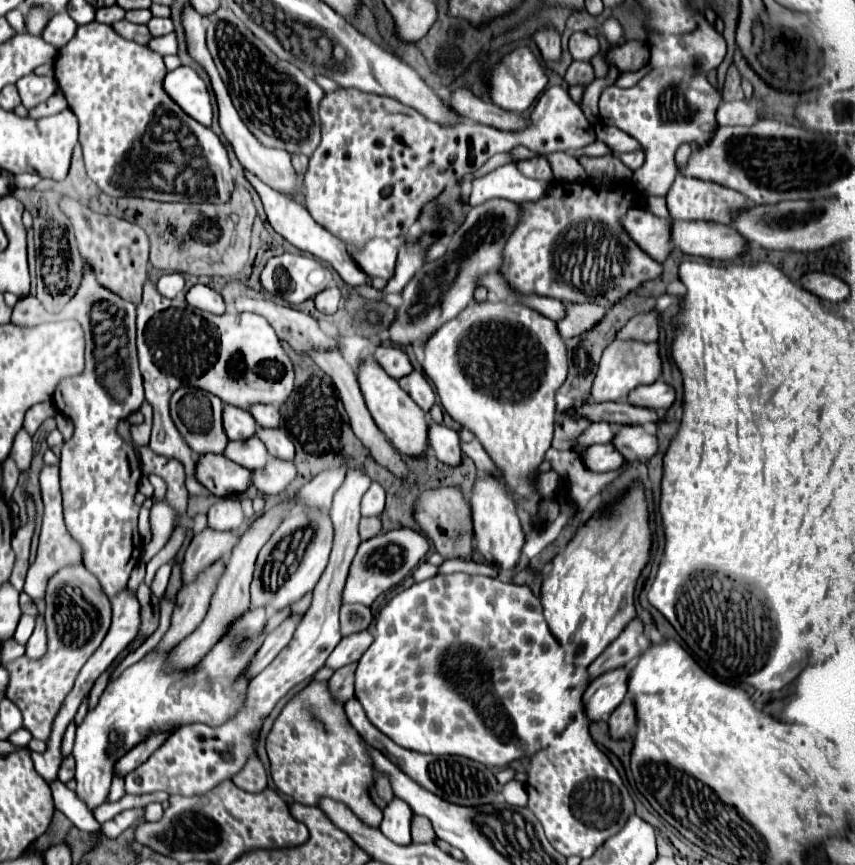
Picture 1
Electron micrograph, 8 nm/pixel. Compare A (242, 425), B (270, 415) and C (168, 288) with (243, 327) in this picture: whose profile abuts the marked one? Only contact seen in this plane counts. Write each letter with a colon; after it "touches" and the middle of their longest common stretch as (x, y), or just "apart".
A: touches (236, 406)
B: touches (263, 404)
C: touches (165, 296)

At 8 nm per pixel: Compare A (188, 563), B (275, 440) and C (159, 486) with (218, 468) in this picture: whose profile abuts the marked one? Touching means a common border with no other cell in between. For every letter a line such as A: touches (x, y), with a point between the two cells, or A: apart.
A: apart
B: apart
C: apart

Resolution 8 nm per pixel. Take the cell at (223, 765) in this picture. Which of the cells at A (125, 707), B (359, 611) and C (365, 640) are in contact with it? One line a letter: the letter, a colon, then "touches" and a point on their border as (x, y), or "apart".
A: touches (222, 721)
B: touches (339, 621)
C: touches (332, 651)

